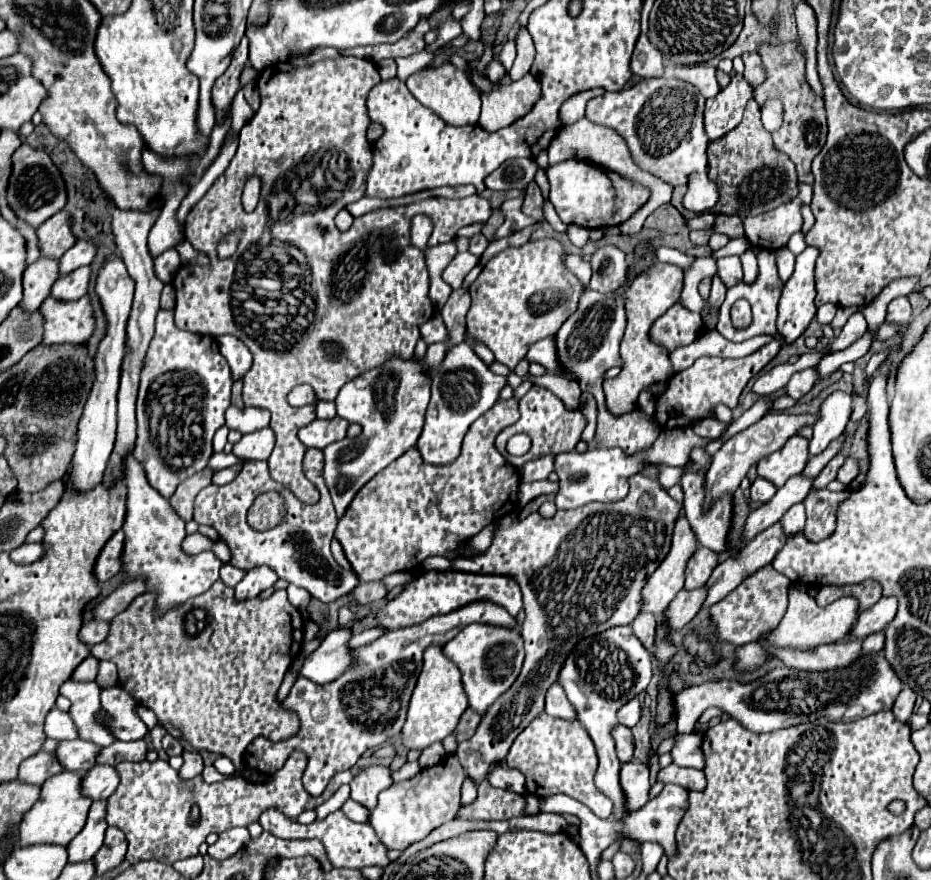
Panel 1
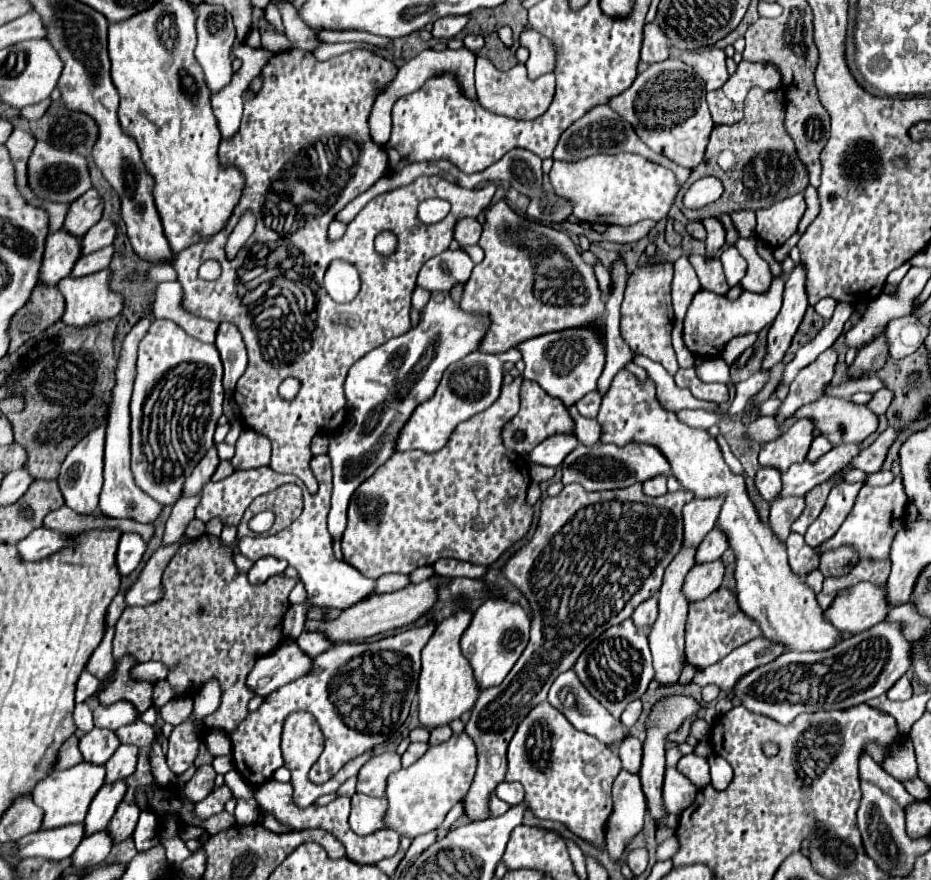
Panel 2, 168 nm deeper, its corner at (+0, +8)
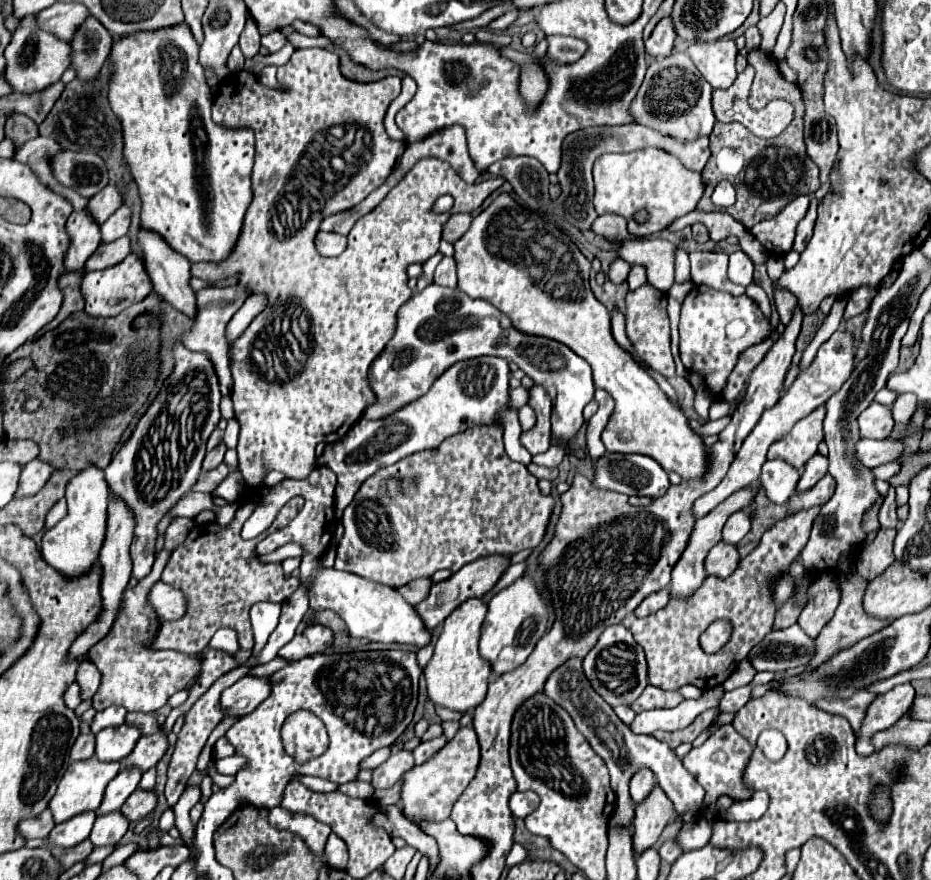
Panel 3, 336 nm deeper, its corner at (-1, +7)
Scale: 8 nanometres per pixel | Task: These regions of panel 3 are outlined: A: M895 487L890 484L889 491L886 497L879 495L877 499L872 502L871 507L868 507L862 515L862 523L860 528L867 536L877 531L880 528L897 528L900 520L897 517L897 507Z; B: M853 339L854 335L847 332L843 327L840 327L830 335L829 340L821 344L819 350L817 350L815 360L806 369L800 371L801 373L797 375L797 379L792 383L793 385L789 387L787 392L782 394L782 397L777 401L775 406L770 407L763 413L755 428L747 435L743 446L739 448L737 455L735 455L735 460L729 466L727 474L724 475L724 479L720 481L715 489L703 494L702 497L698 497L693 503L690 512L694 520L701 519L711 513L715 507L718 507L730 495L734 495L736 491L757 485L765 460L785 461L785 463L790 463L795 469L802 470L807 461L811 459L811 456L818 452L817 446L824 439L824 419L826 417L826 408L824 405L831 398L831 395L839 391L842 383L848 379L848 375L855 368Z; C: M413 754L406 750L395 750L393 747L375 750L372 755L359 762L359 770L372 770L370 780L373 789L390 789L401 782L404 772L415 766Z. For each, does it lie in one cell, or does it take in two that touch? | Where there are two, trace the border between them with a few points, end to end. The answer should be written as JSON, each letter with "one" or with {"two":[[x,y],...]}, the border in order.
{"A":{"two":[[886,497],[878,509],[878,524],[881,527]]},"B":{"two":[[823,406],[818,406],[803,416],[787,434],[776,441],[767,450],[766,459]]},"C":{"two":[[393,750],[384,761],[371,769]]}}

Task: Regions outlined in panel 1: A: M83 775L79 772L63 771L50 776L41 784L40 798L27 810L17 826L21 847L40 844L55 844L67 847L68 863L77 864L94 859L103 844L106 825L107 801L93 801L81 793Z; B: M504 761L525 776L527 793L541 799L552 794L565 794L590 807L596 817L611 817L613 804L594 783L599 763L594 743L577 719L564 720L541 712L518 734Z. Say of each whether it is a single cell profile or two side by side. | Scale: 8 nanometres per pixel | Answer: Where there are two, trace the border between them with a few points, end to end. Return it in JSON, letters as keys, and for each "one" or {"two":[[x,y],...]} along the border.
{"A":{"two":[[93,801],[89,805],[84,825],[67,847]]},"B":"one"}

